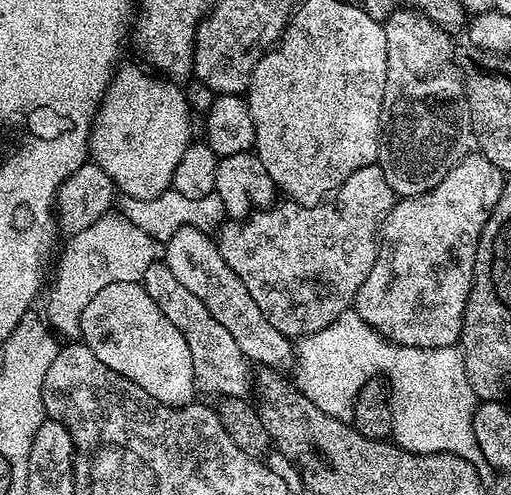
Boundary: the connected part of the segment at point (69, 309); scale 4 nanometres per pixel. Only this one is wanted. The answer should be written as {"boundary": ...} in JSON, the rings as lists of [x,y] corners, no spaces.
{"boundary":[[[114,211],[106,213],[96,223],[82,228],[67,241],[69,242],[62,253],[44,317],[59,336],[62,334],[67,340],[74,341],[81,336],[79,319],[82,317],[82,308],[112,283],[141,282],[148,267],[163,258],[163,244],[145,235],[140,227]]]}

